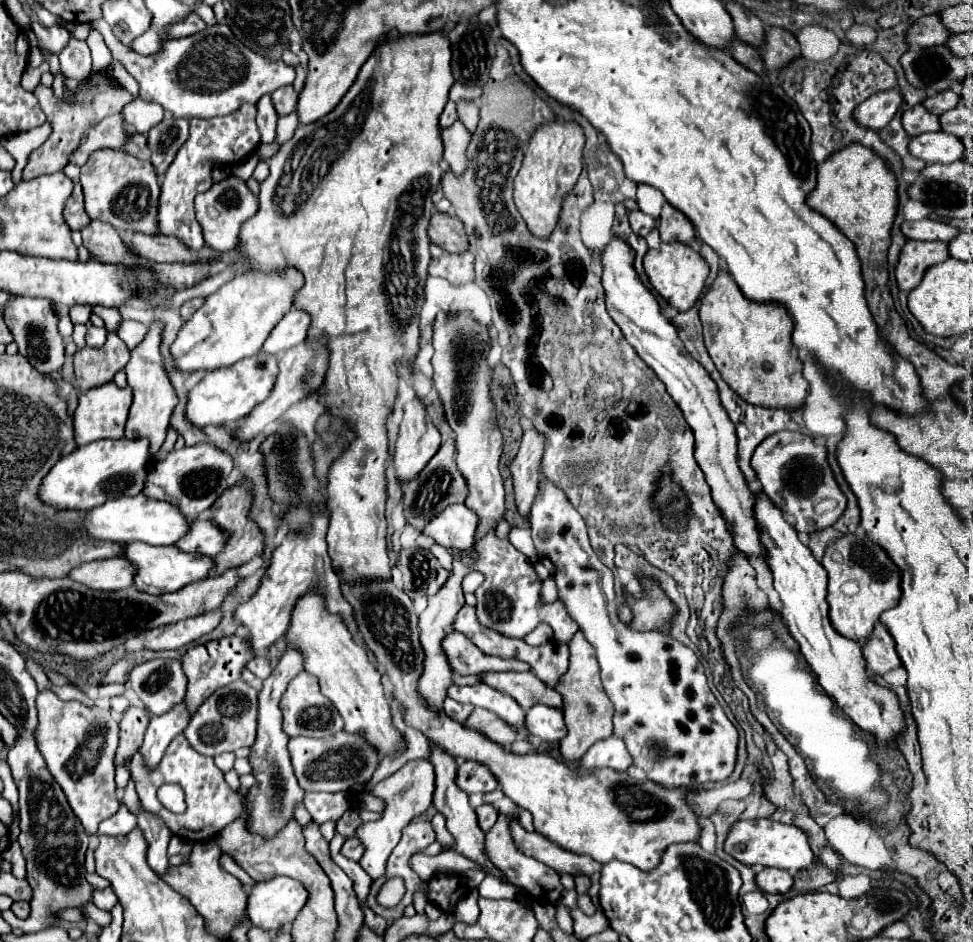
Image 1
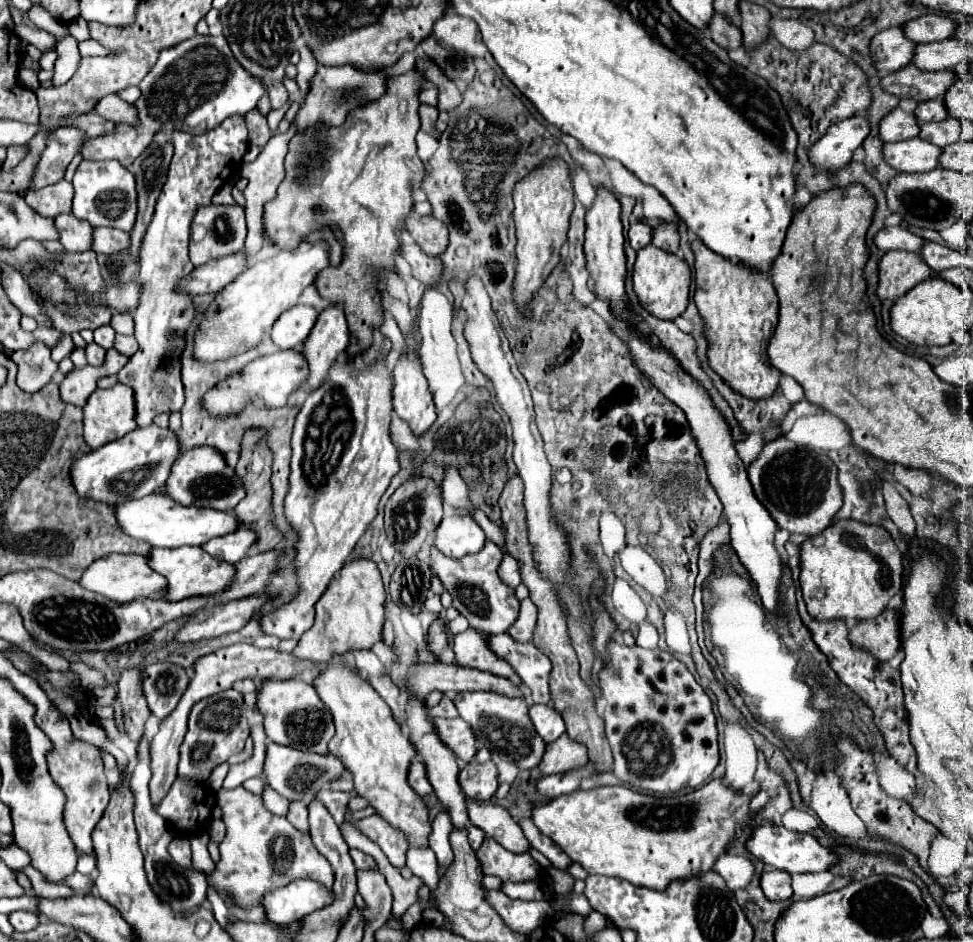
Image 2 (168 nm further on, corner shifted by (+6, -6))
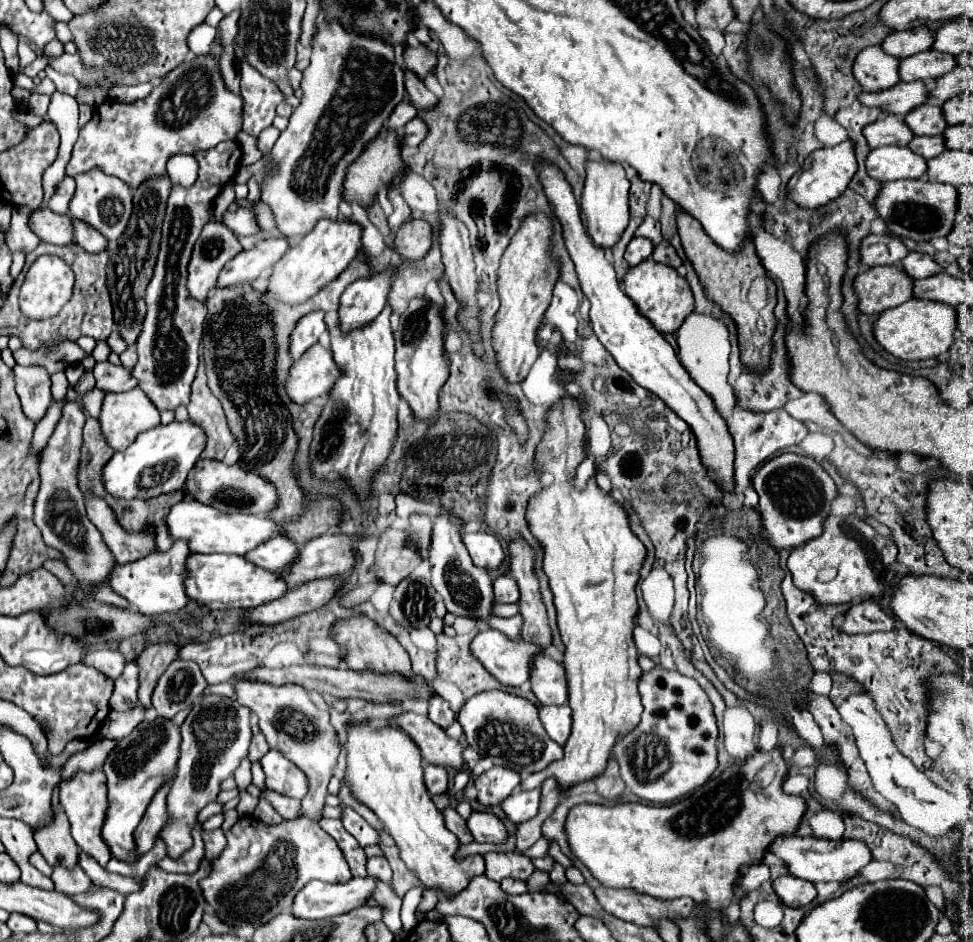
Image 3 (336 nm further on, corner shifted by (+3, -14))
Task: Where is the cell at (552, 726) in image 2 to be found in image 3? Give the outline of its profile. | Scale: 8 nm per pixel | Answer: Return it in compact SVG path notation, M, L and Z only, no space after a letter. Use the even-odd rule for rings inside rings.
M567 704L563 706L543 706L539 710L539 718L547 730L547 734L557 742L565 744L571 734L571 708Z

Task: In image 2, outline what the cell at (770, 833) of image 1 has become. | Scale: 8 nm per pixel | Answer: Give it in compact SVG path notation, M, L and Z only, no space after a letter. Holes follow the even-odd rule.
M758 826L750 838L746 840L746 850L766 866L774 866L778 870L784 870L788 874L794 872L824 872L830 870L836 864L836 854L832 854L828 848L820 846L818 840L810 834L800 834L800 832L790 832L784 826Z

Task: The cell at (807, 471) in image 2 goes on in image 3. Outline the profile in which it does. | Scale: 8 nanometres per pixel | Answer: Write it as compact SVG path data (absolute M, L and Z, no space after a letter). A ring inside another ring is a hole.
M785 452L769 460L761 470L757 470L753 484L759 494L761 538L775 550L795 548L819 536L825 518L831 514L831 502L837 496L835 482L821 464L809 456L793 452Z

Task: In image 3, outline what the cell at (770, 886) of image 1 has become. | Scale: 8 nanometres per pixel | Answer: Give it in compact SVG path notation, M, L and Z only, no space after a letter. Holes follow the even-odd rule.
M779 876L777 880L773 880L773 888L775 888L779 900L791 908L807 906L817 896L817 890L811 882L805 882L795 876Z

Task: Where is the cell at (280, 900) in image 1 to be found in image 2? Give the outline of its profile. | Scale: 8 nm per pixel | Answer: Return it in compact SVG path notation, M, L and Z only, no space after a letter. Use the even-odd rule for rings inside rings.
M294 880L288 886L274 888L274 890L266 892L260 906L264 908L268 922L272 922L272 924L292 924L292 922L302 920L306 914L324 908L326 904L330 904L330 900L332 900L332 892L326 890L322 884L318 884L314 880Z

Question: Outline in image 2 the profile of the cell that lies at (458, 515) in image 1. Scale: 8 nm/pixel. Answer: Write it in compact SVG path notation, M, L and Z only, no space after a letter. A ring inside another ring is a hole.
M446 516L436 528L432 544L450 558L462 558L482 550L486 536L470 516Z

